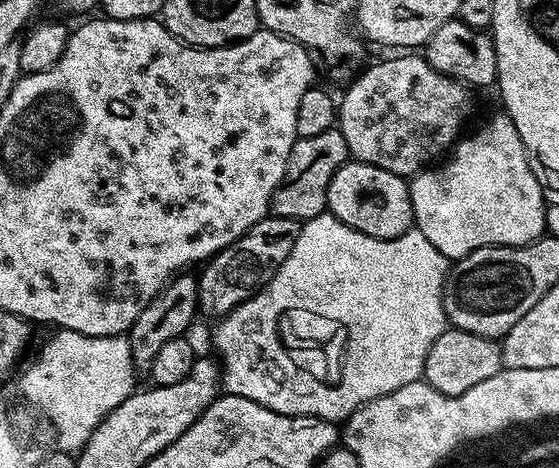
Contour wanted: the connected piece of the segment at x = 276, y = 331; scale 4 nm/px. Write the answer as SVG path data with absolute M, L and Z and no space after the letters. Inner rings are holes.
M329 212L317 214L315 218L305 219L301 223L298 231L298 239L296 244L292 244L292 252L288 252L288 260L284 260L284 264L280 264L280 268L272 276L272 280L268 285L263 286L261 290L251 294L249 300L241 302L241 304L233 310L231 314L227 314L225 318L217 323L218 326L214 330L214 346L218 349L216 353L217 361L220 363L220 386L225 393L239 394L248 400L252 400L256 404L260 404L264 408L268 408L272 412L280 412L281 414L293 414L295 418L323 418L326 422L335 424L341 423L350 417L353 410L366 402L376 400L380 396L384 396L388 392L396 392L396 388L404 388L404 384L412 384L422 378L422 369L426 363L428 356L428 348L432 348L432 344L442 335L448 328L446 321L446 313L444 312L444 304L442 303L442 287L446 284L446 275L448 273L448 260L434 247L428 240L428 236L424 236L416 228L404 232L399 238L373 238L364 232L360 232L356 228L352 228L348 224L344 224L337 216ZM324 324L338 324L338 328L334 326L334 330L342 330L342 334L338 336L340 340L346 340L346 344L352 346L352 358L350 362L354 362L354 372L346 374L344 370L344 382L342 388L344 392L306 392L306 390L314 390L314 378L300 374L298 368L294 368L294 362L298 362L298 356L302 356L306 350L302 348L314 348L314 344L320 342L320 334L324 336ZM364 338L368 338L366 346L370 346L370 356L364 356ZM266 342L270 342L272 346L280 346L280 344L288 344L290 348L280 348L280 350L266 350ZM284 378L288 378L286 382L296 382L296 384L304 384L306 388L284 388Z

